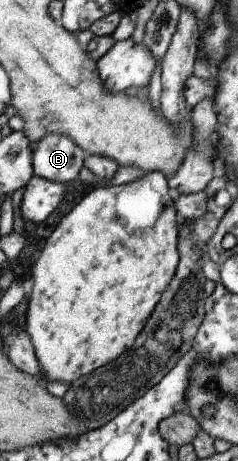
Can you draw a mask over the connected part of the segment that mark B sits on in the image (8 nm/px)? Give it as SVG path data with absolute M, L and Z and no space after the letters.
M47 133L33 145L30 156L33 176L63 184L77 177L86 154L69 137Z

